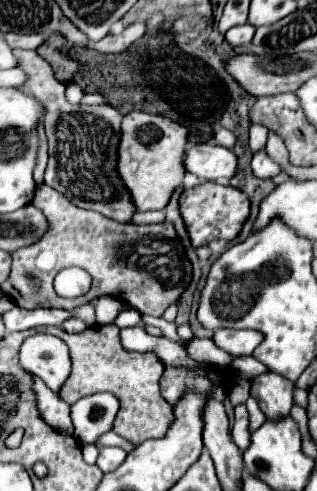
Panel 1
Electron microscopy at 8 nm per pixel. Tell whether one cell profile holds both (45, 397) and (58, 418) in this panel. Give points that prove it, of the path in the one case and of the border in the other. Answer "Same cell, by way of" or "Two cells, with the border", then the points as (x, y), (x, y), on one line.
Same cell, by way of (56, 417)

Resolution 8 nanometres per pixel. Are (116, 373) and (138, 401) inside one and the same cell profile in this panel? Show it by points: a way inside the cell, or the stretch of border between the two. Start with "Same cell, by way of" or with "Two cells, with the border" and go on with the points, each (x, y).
Same cell, by way of (131, 382)

